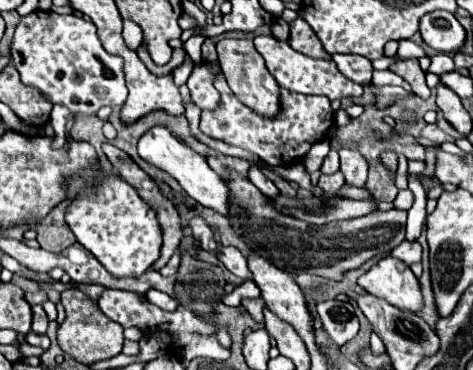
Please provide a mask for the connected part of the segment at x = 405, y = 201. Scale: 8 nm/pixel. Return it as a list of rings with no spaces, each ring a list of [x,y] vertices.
[[[407,188],[407,190],[401,190],[399,192],[399,196],[395,198],[395,206],[401,208],[401,210],[409,210],[413,206],[413,200],[415,200],[413,198],[413,192]]]

